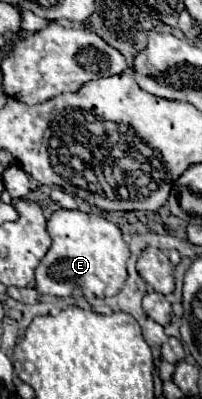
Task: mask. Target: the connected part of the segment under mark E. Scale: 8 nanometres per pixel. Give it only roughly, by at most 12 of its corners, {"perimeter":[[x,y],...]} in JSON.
{"perimeter":[[57,209],[35,291],[111,297],[129,245],[103,215]]}

